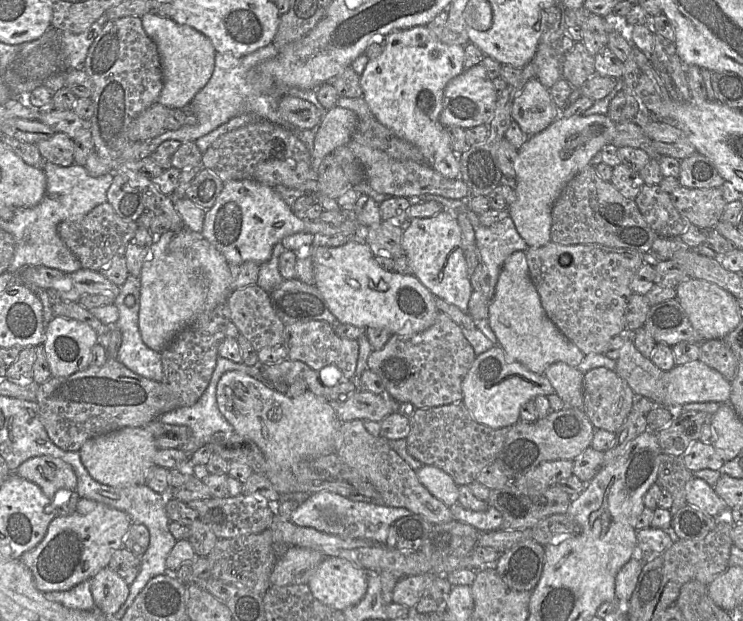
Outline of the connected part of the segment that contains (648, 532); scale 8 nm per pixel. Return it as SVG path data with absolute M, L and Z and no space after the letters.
M650 526L639 530L637 532L637 547L632 558L636 558L640 562L651 561L669 549L674 541L675 537L672 533L662 529Z

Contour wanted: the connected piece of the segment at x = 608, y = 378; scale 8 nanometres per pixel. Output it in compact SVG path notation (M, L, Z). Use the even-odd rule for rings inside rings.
M591 369L583 375L585 412L595 429L616 433L631 411L635 393L615 370Z

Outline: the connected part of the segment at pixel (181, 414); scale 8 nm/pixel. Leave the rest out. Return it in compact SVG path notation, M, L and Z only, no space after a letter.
M219 356L217 358L216 366L214 369L214 372L212 374L210 383L203 393L203 395L200 397L200 399L190 407L178 407L171 411L168 411L164 414L162 414L159 417L159 421L170 424L170 425L180 425L180 426L186 426L188 427L192 432L192 437L190 440L181 447L181 450L187 453L188 459L190 458L190 455L194 453L196 450L198 450L200 447L206 445L209 443L211 436L216 432L226 432L230 433L234 431L233 426L225 419L225 417L222 415L222 413L219 411L218 405L217 405L217 399L216 399L216 387L217 383L220 379L220 377L227 371L232 370L238 370L241 371L249 376L252 376L255 379L258 379L265 383L268 387L272 387L272 389L287 395L287 391L289 389L289 385L283 383L283 382L276 382L276 383L270 383L266 381L262 374L260 365L256 366L247 366L243 362L242 363L236 363L231 360L228 360L226 358L223 358Z

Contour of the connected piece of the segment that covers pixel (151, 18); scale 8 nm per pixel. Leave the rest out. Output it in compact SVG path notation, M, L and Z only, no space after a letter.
M146 13L141 17L141 22L160 55L163 87L157 102L168 108L186 109L209 81L214 69L216 50L202 33L190 26L176 23L171 17Z

